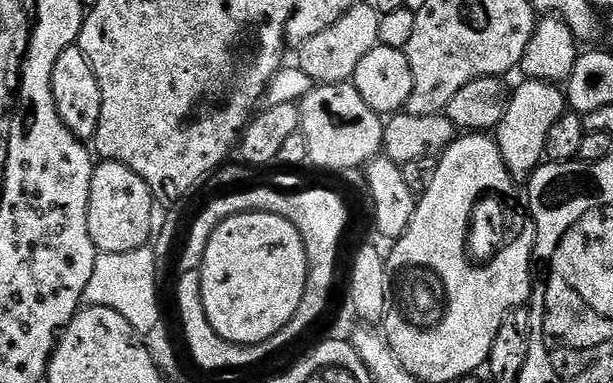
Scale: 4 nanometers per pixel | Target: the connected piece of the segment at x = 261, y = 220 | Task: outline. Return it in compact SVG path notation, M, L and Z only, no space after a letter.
M239 213L237 217L226 219L214 235L210 235L199 270L206 319L210 319L210 327L214 327L222 339L235 345L263 345L266 339L278 335L278 331L294 319L294 311L298 311L302 303L308 282L308 260L302 235L298 235L294 223L273 213Z

